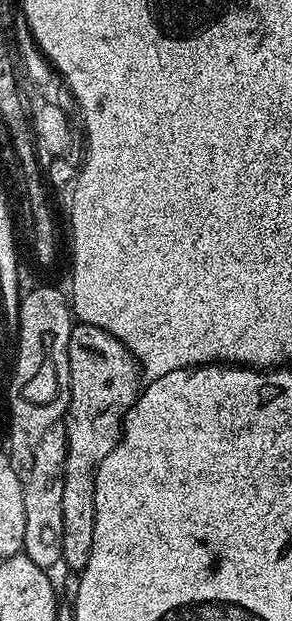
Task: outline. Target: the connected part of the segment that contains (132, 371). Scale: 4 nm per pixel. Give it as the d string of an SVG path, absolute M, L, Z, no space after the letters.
M75 322L68 337L68 373L70 374L70 404L66 410L66 465L62 478L62 563L70 566L74 573L81 573L88 565L92 553L92 529L96 529L96 473L98 466L116 449L122 439L122 429L126 414L138 400L140 383L140 364L133 352L112 333L96 325Z

